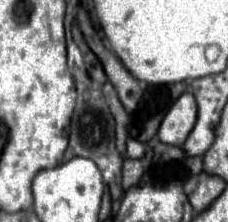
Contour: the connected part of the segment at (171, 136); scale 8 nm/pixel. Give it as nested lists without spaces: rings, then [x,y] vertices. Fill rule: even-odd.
[[[182,93],[176,103],[170,107],[170,111],[166,113],[160,131],[158,131],[158,139],[166,145],[176,145],[182,147],[188,133],[192,131],[196,121],[196,103],[194,103],[194,95],[192,93]]]

